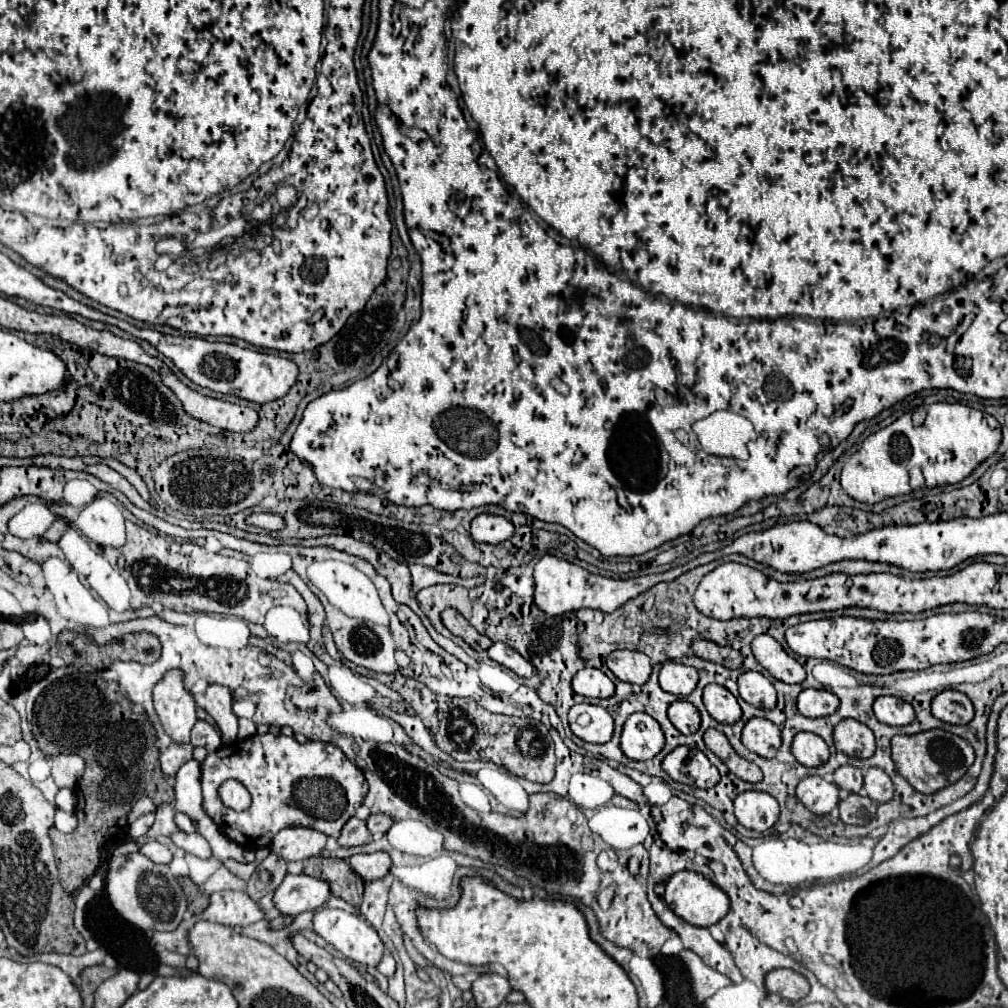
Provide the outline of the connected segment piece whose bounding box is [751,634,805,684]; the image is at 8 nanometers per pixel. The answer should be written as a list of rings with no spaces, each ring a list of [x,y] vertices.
[[[761,634],[751,642],[753,654],[757,662],[777,680],[787,682],[787,684],[799,684],[805,680],[805,670],[803,666],[791,658],[783,646],[773,640],[769,634]]]

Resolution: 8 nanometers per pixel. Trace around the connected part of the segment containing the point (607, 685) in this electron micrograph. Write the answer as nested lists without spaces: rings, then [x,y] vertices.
[[[589,666],[579,670],[573,676],[571,688],[579,696],[587,696],[587,698],[611,698],[615,692],[613,682],[607,678],[607,674],[603,674],[597,668],[589,668]]]

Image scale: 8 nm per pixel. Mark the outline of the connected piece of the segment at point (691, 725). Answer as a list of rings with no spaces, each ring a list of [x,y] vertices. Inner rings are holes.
[[[675,700],[669,706],[669,720],[671,724],[681,732],[681,734],[693,734],[697,732],[701,718],[699,718],[699,710],[687,702],[687,700]]]

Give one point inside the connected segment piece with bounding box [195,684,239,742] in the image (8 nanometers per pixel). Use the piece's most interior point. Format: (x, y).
(217, 700)

